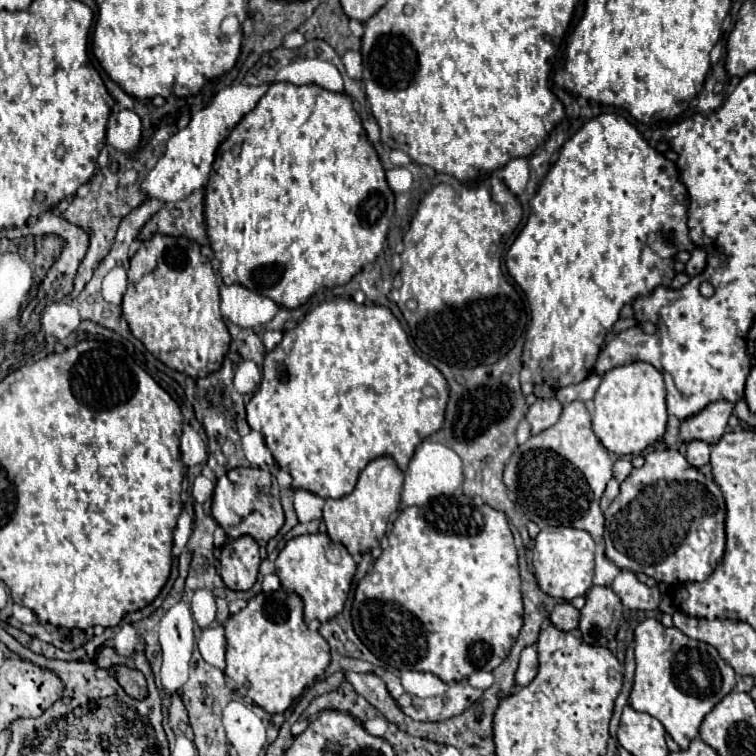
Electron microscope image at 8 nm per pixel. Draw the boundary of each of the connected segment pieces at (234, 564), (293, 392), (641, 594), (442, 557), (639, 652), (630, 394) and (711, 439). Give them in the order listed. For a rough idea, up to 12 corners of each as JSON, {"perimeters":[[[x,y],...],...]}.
{"perimeters":[[[249,535],[221,549],[221,579],[247,591],[259,573],[259,545]],[[337,297],[265,353],[247,423],[293,489],[405,471],[447,379]],[[619,571],[611,589],[625,607],[653,611],[663,595],[633,571]],[[405,507],[353,629],[399,671],[493,671],[523,625],[503,511]],[[635,629],[629,705],[681,749],[735,687],[713,645]],[[635,361],[607,371],[593,431],[615,455],[665,435],[663,375]],[[709,403],[681,423],[681,439],[717,443],[735,405]]]}

